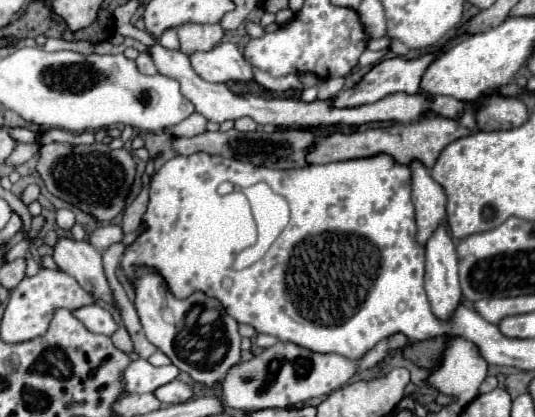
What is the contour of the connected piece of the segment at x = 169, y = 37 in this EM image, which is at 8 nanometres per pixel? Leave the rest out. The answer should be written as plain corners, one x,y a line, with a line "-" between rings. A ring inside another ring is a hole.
171,28
171,30
167,30
161,38
159,38
159,44
161,46
165,46
165,48
169,48
169,50
179,50
179,40
177,40
177,32

